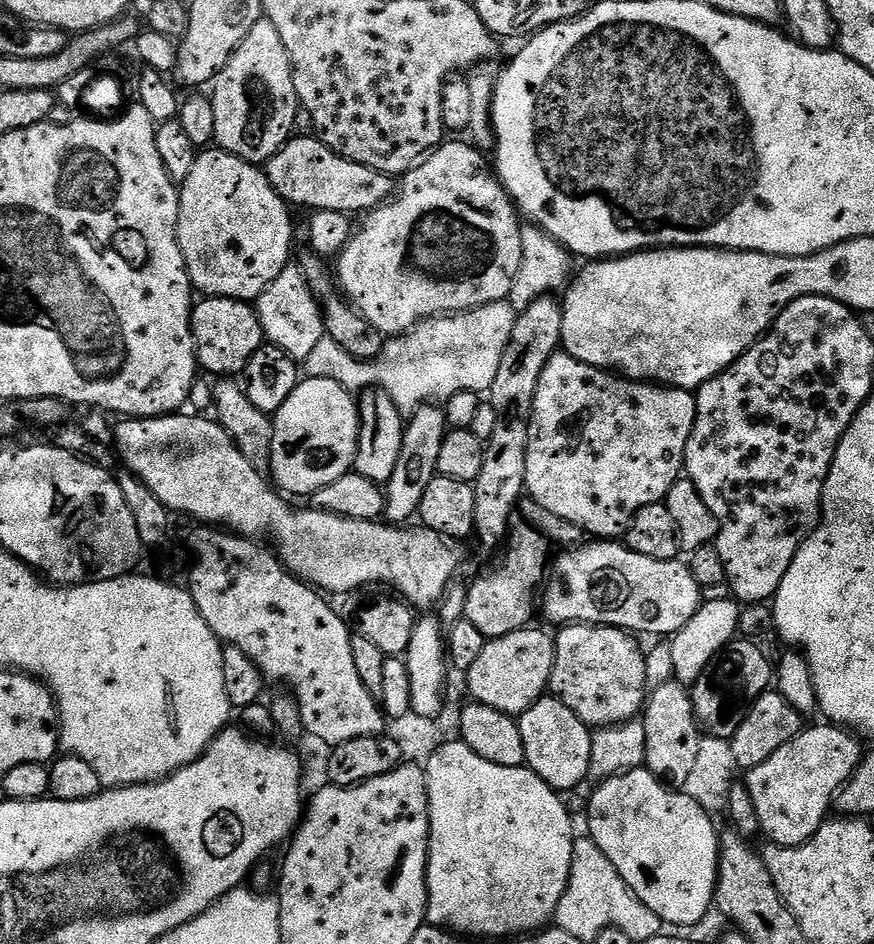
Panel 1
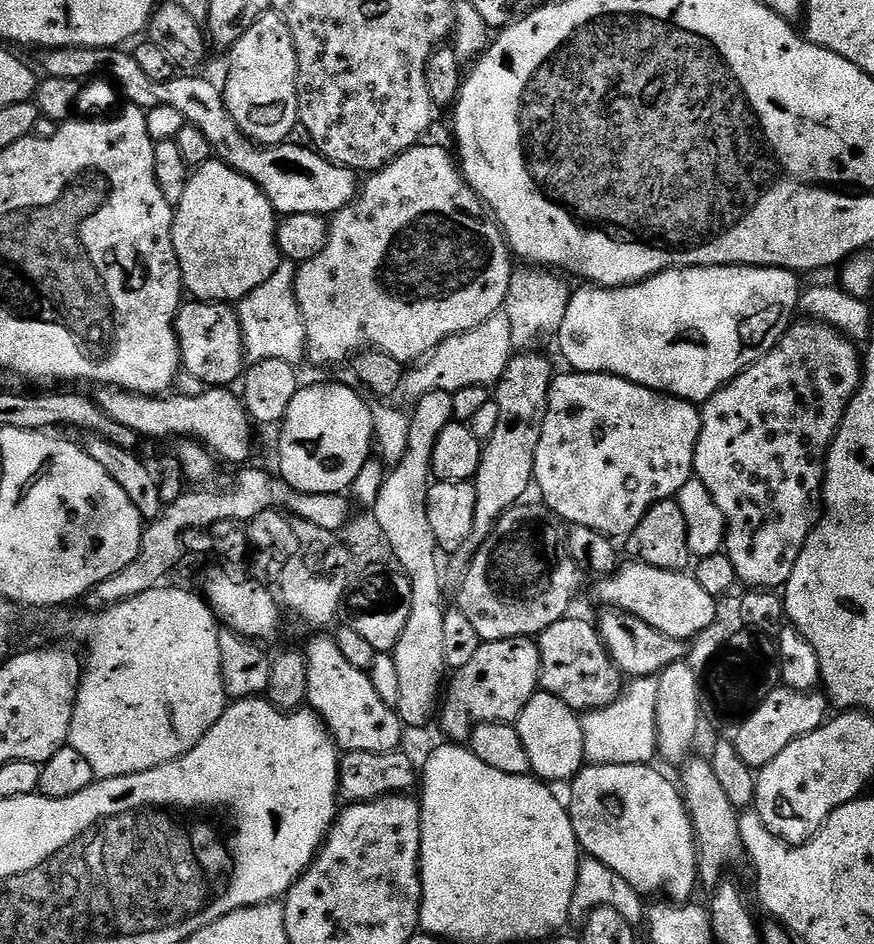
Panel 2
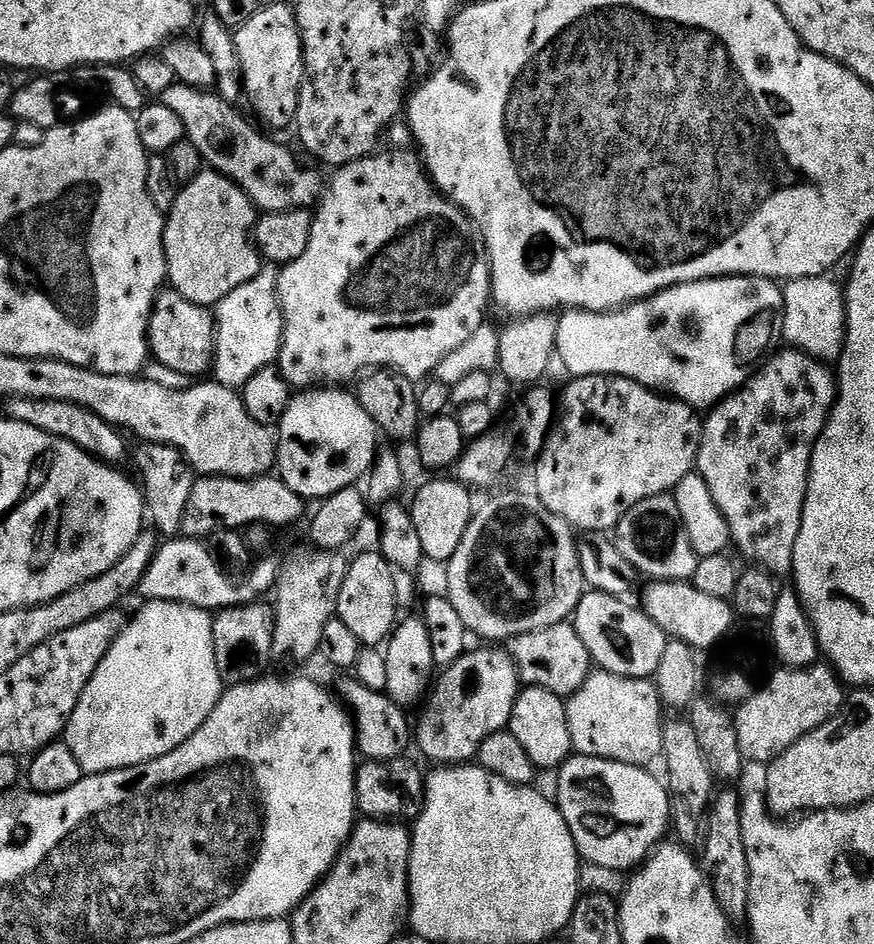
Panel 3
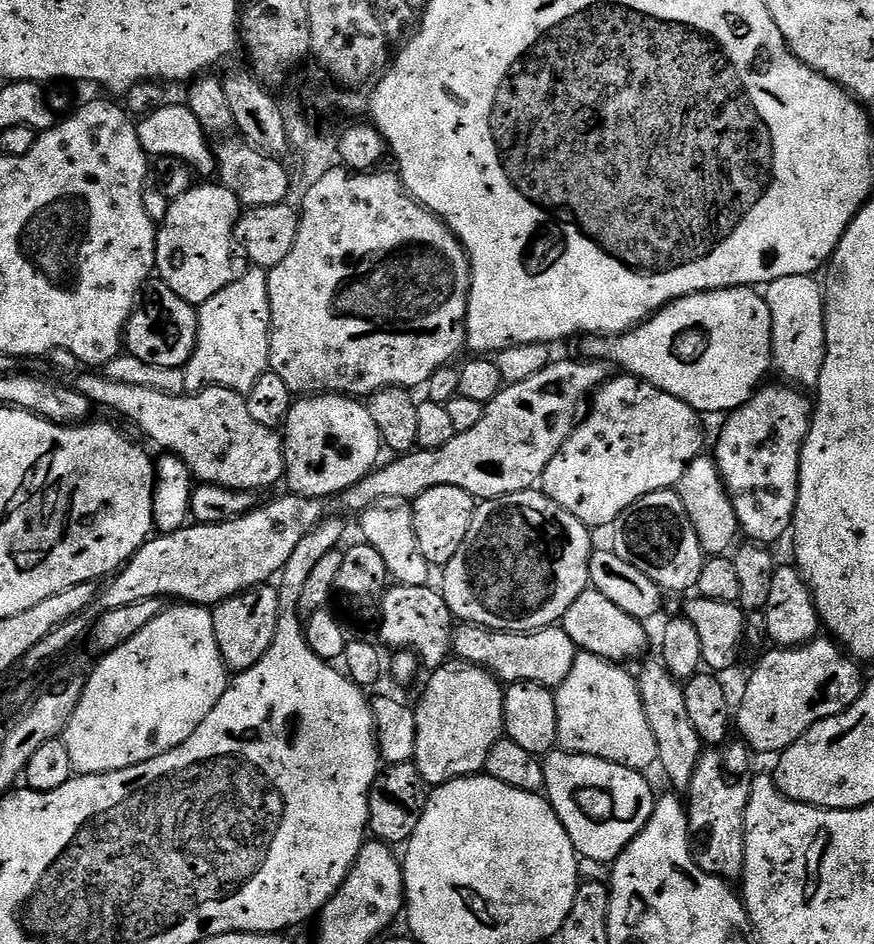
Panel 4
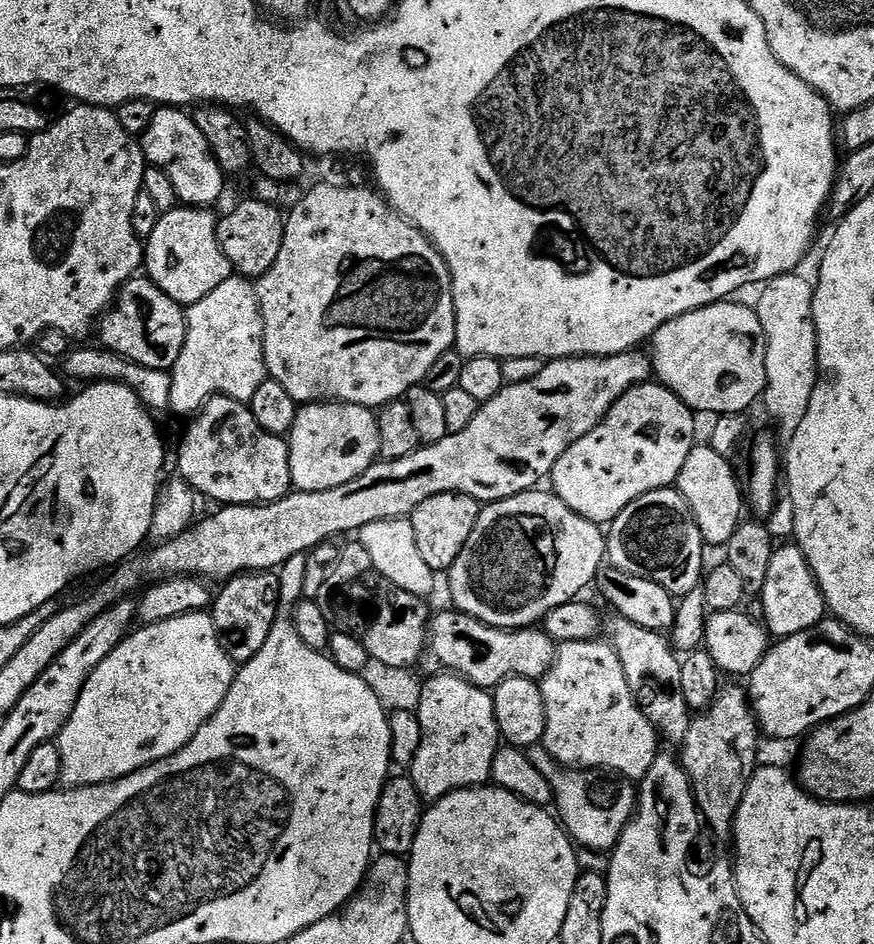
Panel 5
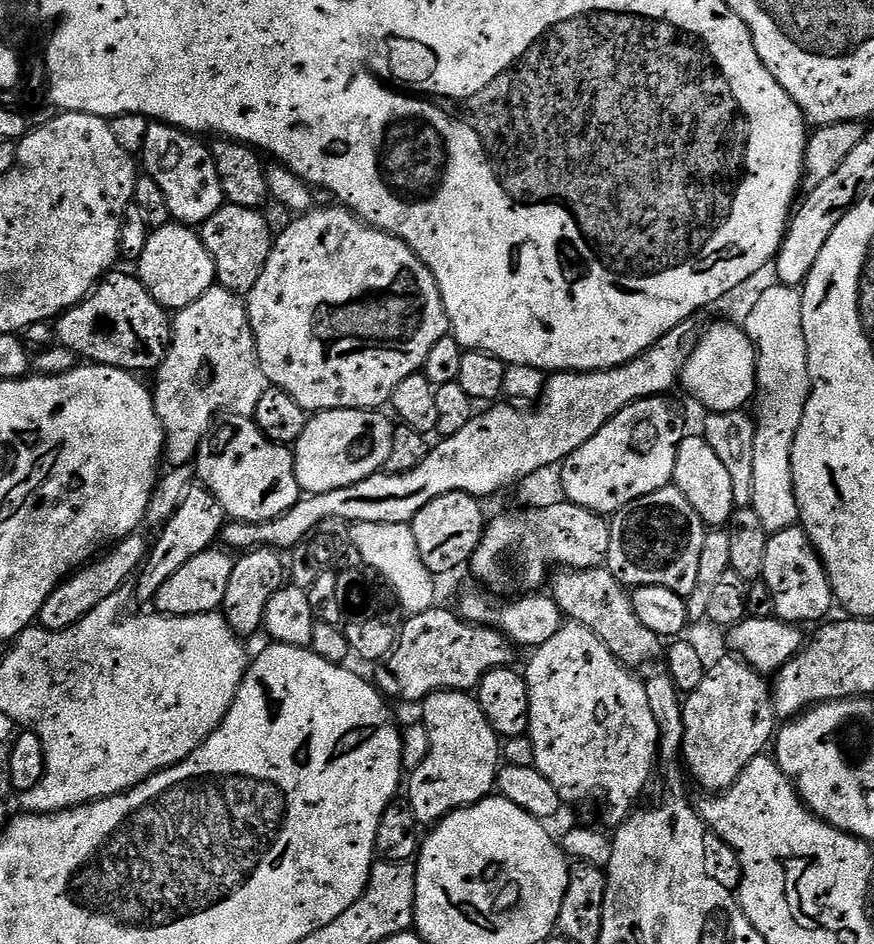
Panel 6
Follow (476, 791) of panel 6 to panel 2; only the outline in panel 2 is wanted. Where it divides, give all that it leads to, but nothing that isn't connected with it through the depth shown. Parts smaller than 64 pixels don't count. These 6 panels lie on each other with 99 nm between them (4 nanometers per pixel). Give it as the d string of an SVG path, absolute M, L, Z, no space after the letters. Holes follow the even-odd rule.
M530 636L489 640L481 643L467 666L455 669L451 676L442 696L438 722L449 741L464 742L480 724L506 724L520 717L526 702L540 688L539 643Z

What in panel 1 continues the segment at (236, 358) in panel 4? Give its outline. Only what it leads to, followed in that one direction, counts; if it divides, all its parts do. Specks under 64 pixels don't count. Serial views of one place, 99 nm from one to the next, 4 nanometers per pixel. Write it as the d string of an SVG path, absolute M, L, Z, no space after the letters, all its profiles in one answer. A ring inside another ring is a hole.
M289 262L282 274L278 274L278 278L270 282L270 286L266 286L260 299L255 301L254 307L262 322L265 341L275 344L297 362L305 361L314 346L326 337L324 313L320 302L310 290L306 274L302 274L299 263Z

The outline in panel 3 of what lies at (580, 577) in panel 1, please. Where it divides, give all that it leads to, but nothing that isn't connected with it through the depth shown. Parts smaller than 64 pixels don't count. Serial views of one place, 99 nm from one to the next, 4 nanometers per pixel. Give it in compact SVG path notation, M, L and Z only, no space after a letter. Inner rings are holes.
M657 580L649 585L644 592L643 612L661 627L667 637L681 640L693 650L715 649L733 631L734 611L729 601L709 598L691 582L682 580Z

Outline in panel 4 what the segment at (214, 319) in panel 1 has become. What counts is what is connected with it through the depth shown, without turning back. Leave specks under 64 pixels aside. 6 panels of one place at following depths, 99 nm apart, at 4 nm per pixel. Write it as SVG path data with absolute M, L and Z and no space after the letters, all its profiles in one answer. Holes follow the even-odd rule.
M159 278L149 279L138 297L136 309L124 328L127 355L141 359L150 366L183 369L194 354L198 338L197 309L187 304L166 282Z

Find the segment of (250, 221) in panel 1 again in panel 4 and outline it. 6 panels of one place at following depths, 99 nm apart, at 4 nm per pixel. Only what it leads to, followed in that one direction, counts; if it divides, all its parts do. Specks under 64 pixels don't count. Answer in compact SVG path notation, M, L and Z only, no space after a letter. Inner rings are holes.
M200 182L190 189L186 194L182 194L182 198L171 201L168 205L168 213L166 218L159 225L156 234L156 266L155 271L158 273L159 279L166 282L166 286L170 286L170 290L174 290L174 294L178 294L178 298L182 298L187 304L199 306L206 303L210 298L214 298L214 294L218 294L218 290L226 290L226 286L230 286L230 282L234 282L238 275L238 269L232 265L232 248L234 249L234 237L236 234L236 223L239 222L242 215L242 205L240 199L236 197L230 190L226 190L224 185L219 182Z

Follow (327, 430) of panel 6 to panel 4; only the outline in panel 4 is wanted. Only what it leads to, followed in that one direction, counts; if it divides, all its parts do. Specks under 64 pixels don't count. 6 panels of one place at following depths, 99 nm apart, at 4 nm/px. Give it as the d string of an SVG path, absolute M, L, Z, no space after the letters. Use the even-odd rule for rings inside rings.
M317 394L292 405L282 425L286 484L298 496L339 497L377 467L382 445L367 403L350 396Z

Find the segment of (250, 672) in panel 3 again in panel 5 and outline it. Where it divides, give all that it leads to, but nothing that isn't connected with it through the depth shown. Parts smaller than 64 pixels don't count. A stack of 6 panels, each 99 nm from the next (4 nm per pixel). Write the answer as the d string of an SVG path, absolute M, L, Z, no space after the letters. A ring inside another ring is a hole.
M275 571L270 572L245 572L243 576L233 576L232 579L223 581L221 592L215 593L210 605L210 615L214 626L220 635L222 646L232 663L239 666L248 664L262 650L266 638L270 638L270 630L274 626L278 615L280 602L280 578Z

